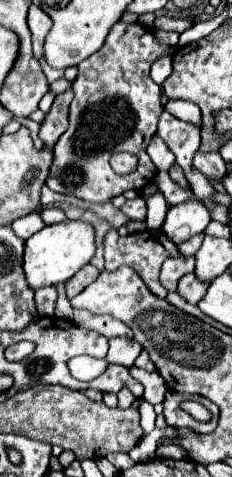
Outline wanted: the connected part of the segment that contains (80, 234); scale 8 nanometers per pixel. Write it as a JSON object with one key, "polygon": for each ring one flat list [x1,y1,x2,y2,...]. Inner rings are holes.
{"polygon":[[65,219,55,225,47,225,37,231,25,243,25,277,29,287,39,289,47,285,57,285,61,281,69,281,81,267,85,267,95,255,95,229,87,221,71,221]]}

